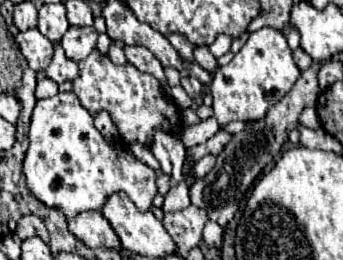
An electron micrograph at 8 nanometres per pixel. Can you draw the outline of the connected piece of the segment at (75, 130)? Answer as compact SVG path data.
M71 91L37 101L29 141L23 161L27 187L45 205L61 209L67 219L83 211L101 211L105 199L117 191L125 191L141 211L147 211L157 195L155 171L129 157L123 147L105 141L95 129L93 117Z

